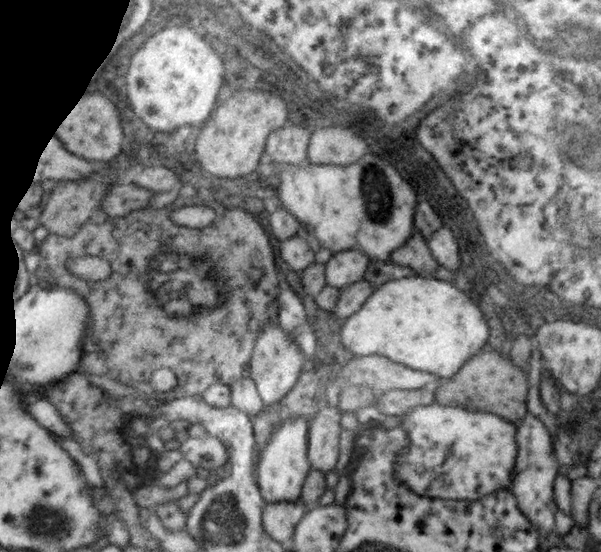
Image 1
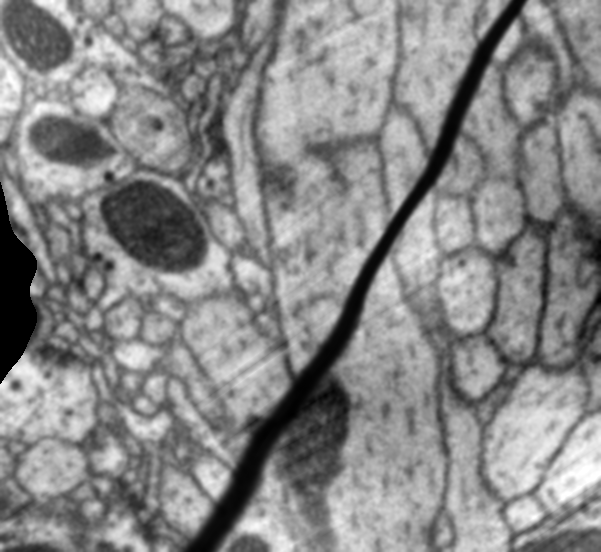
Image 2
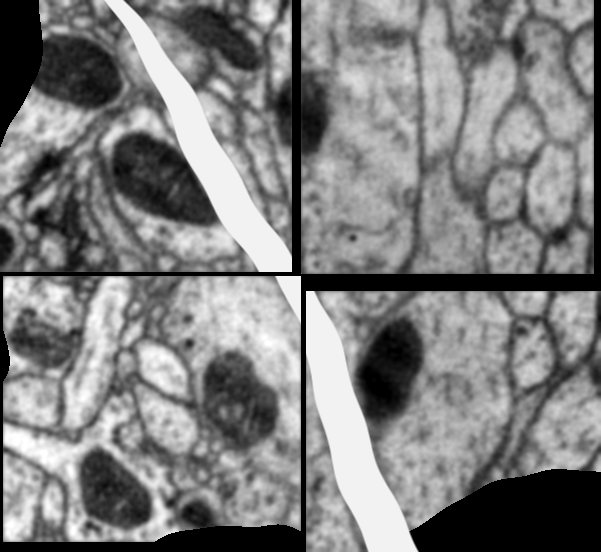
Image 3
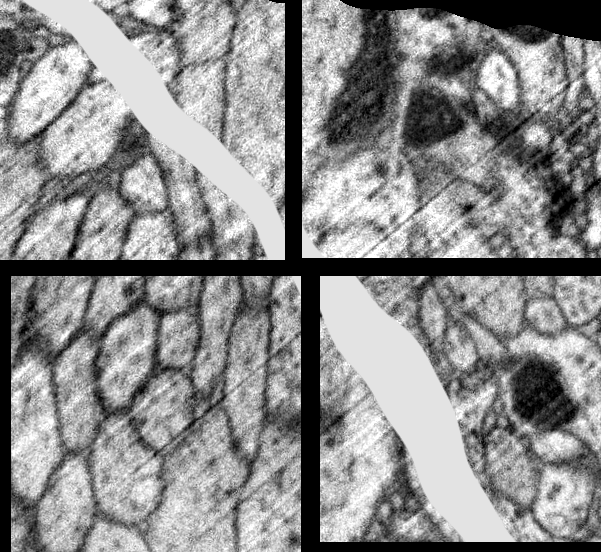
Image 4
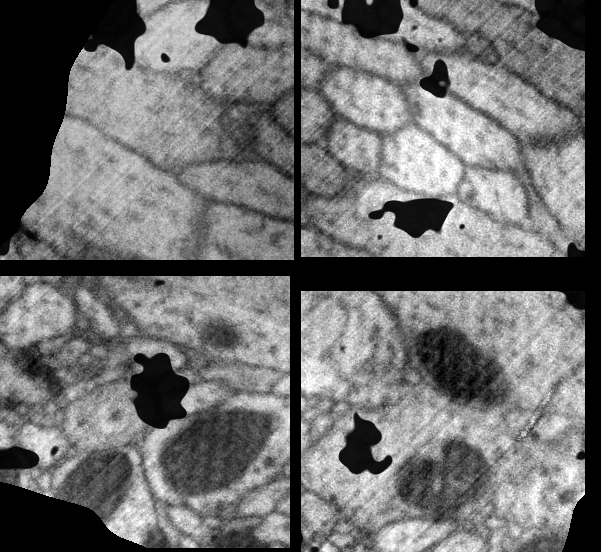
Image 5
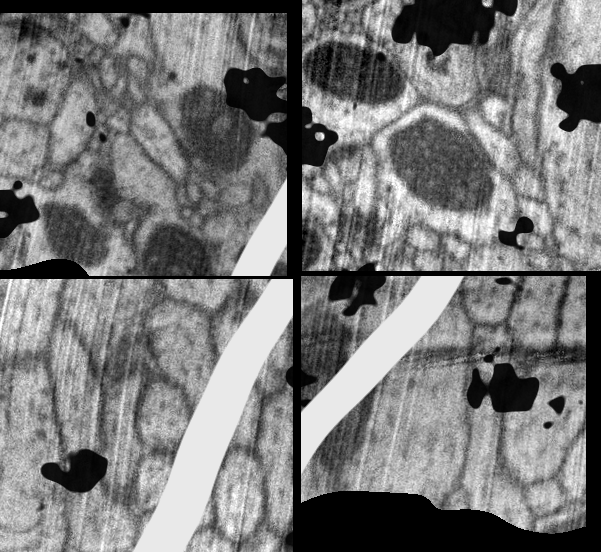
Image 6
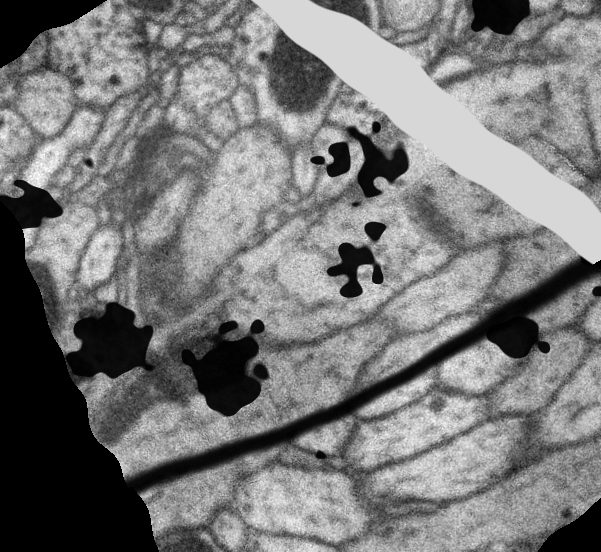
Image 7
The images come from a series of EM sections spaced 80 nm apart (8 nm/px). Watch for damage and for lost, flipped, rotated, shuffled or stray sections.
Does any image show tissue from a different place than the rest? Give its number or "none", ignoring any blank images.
1

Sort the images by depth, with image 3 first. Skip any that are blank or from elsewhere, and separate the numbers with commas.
3, 5, 6, 2, 7, 4

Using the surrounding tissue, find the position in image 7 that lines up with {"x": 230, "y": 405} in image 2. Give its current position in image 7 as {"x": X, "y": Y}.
{"x": 180, "y": 215}

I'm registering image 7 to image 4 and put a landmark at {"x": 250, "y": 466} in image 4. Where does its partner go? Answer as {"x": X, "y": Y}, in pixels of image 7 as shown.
{"x": 501, "y": 243}

